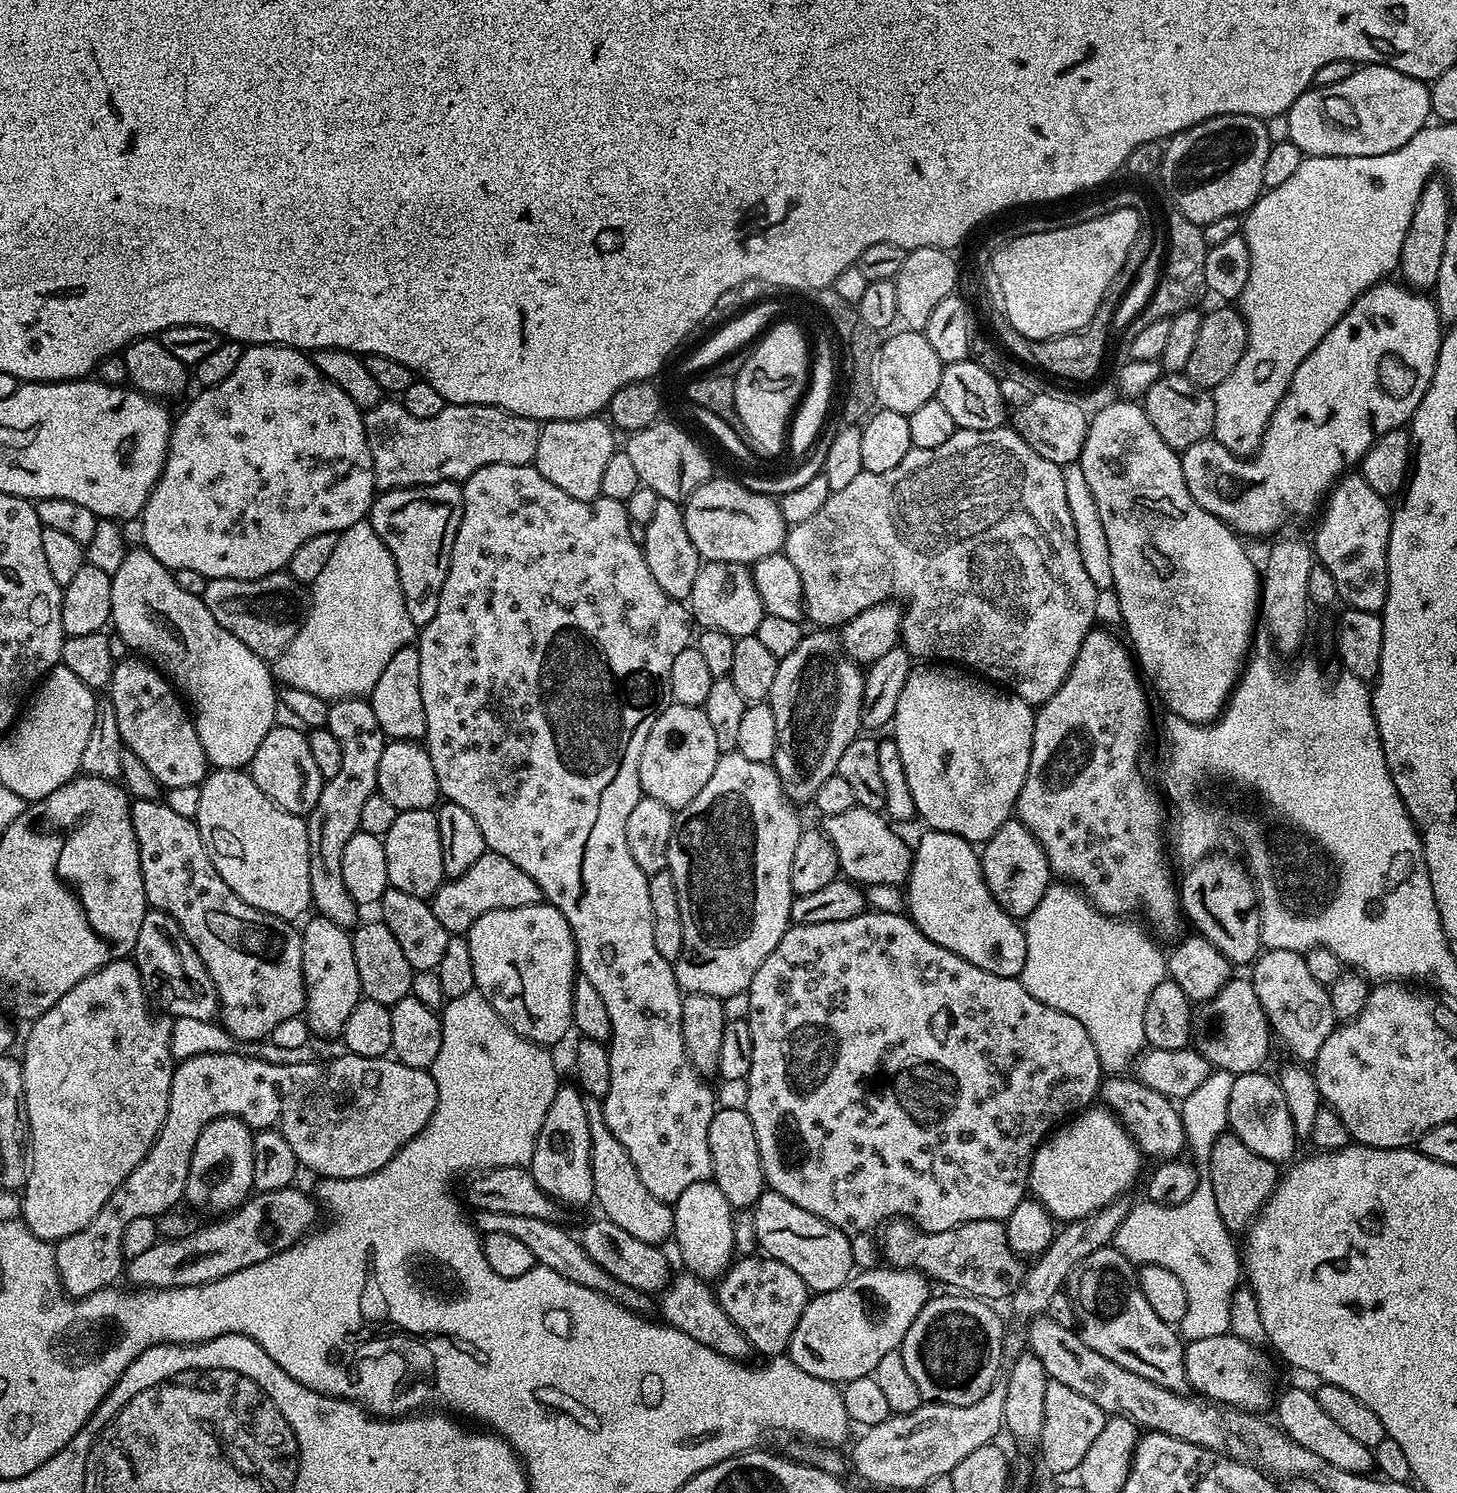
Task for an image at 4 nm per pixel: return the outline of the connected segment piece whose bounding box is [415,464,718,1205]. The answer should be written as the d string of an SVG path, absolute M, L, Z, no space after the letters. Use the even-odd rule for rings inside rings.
M532 464L482 466L463 481L462 491L462 518L454 538L446 582L442 582L438 614L434 614L428 625L419 629L418 643L415 645L418 650L422 706L426 710L426 747L434 766L434 778L438 778L441 797L462 806L462 810L468 811L474 822L478 822L488 851L502 854L502 858L510 858L518 870L526 870L526 874L538 882L541 897L553 904L562 918L566 918L576 943L579 975L590 978L606 1011L610 1013L612 1038L607 1045L610 1090L602 1101L606 1126L610 1126L610 1134L622 1142L622 1150L630 1154L630 1162L634 1162L634 1170L638 1170L638 1178L642 1178L646 1190L650 1190L654 1198L675 1205L676 1200L682 1198L682 1193L694 1186L694 1182L712 1180L708 1135L718 1103L713 1089L704 1085L707 1083L686 1054L682 1038L684 996L676 985L673 961L662 958L662 954L658 954L658 946L654 946L649 873L643 872L638 862L634 862L630 846L626 846L626 821L642 795L638 762L642 758L642 746L646 746L646 734L650 734L650 726L654 726L672 700L670 666L674 666L674 658L689 647L694 636L694 624L689 609L681 601L667 596L662 586L654 582L654 574L650 574L650 566L646 566L643 547L635 545L630 538L630 520L625 501L601 495L595 500L570 498L566 490L558 490L554 482L546 482L546 478L542 478L540 471Z

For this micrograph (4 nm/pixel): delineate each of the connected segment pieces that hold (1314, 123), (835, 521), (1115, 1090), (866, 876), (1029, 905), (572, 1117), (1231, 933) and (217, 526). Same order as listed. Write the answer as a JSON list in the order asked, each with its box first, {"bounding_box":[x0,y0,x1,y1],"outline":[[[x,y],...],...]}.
[{"bounding_box":[1286,64,1432,156],"outline":[[[1384,64],[1357,67],[1350,74],[1350,78],[1342,78],[1342,82],[1334,82],[1334,86],[1325,88],[1313,86],[1292,103],[1286,113],[1290,122],[1288,139],[1308,156],[1390,154],[1390,150],[1398,150],[1398,146],[1410,142],[1410,138],[1414,138],[1414,134],[1418,134],[1418,130],[1422,130],[1429,123],[1432,103],[1428,90],[1429,85],[1425,81],[1404,76]]]},{"bounding_box":[782,426,1098,706],"outline":[[[1001,426],[994,430],[962,428],[948,441],[942,442],[942,446],[934,446],[934,450],[912,447],[906,458],[894,466],[894,470],[882,470],[882,474],[860,472],[858,478],[852,479],[843,490],[828,496],[822,507],[811,518],[806,518],[806,522],[795,522],[789,527],[782,551],[790,558],[790,562],[794,562],[798,578],[802,578],[804,610],[807,619],[816,623],[813,625],[832,630],[862,614],[862,610],[870,610],[875,604],[899,602],[906,606],[900,618],[899,643],[909,656],[921,656],[919,659],[924,662],[955,662],[1003,686],[1015,696],[1021,696],[1027,704],[1033,706],[1045,704],[1058,690],[1058,686],[1062,686],[1066,674],[1078,658],[1086,634],[1097,623],[1098,589],[1094,582],[1090,582],[1086,566],[1082,566],[1082,554],[1078,554],[1074,518],[1070,518],[1070,506],[1066,503],[1064,469],[1050,462],[1050,458],[1042,458],[1042,454],[1030,447],[1012,426]]]},{"bounding_box":[1099,1074,1185,1161],"outline":[[[1112,1074],[1100,1085],[1099,1099],[1103,1107],[1120,1117],[1125,1128],[1132,1134],[1132,1141],[1139,1146],[1145,1157],[1160,1156],[1161,1161],[1174,1160],[1185,1151],[1184,1123],[1180,1117],[1181,1109],[1167,1096],[1150,1090],[1150,1086],[1124,1074]]]},{"bounding_box":[822,806,913,886],"outline":[[[859,806],[843,814],[823,817],[822,831],[834,846],[840,862],[840,872],[861,886],[868,884],[900,884],[908,879],[912,869],[913,849],[894,829],[887,815],[874,808]]]},{"bounding_box":[980,819,1054,918],"outline":[[[1018,819],[1007,820],[996,833],[984,841],[980,852],[980,865],[990,894],[1012,916],[1026,918],[1042,902],[1054,873],[1046,854],[1034,834]]]},{"bounding_box":[530,1083,594,1208],"outline":[[[561,1083],[557,1087],[554,1102],[550,1102],[550,1110],[546,1110],[546,1122],[542,1122],[542,1130],[538,1130],[530,1165],[536,1185],[557,1205],[564,1207],[565,1204],[568,1208],[591,1205],[594,1200],[594,1178],[590,1170],[590,1122],[586,1122],[584,1097],[575,1083]]]},{"bounding_box":[1178,854,1262,966],"outline":[[[1228,854],[1203,856],[1191,865],[1178,884],[1183,915],[1199,935],[1205,936],[1233,966],[1251,965],[1262,951],[1260,913],[1257,911],[1256,885],[1245,865]]]},{"bounding_box":[139,344,378,580],"outline":[[[253,344],[245,347],[242,358],[238,358],[238,366],[234,366],[234,371],[230,378],[226,378],[226,382],[218,382],[218,386],[205,388],[197,393],[185,406],[184,413],[175,417],[172,436],[168,439],[168,456],[164,459],[164,469],[161,470],[158,482],[152,488],[150,498],[139,517],[139,531],[144,531],[143,547],[169,570],[198,570],[198,574],[202,574],[207,580],[262,578],[266,574],[287,569],[291,555],[307,539],[327,532],[339,534],[369,515],[378,489],[364,429],[364,412],[357,404],[350,402],[350,398],[346,398],[346,394],[342,394],[342,390],[338,390],[334,382],[327,380],[301,349],[285,348],[283,344]]]}]

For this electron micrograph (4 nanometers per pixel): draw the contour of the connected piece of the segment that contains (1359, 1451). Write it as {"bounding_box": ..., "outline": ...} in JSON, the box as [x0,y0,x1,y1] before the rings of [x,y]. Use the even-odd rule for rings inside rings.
{"bounding_box":[1274,1388,1374,1476],"outline":[[[1290,1388],[1284,1391],[1274,1404],[1275,1419],[1285,1436],[1289,1436],[1298,1446],[1310,1450],[1310,1454],[1318,1454],[1318,1458],[1323,1458],[1330,1462],[1330,1466],[1338,1466],[1338,1470],[1346,1470],[1355,1476],[1366,1476],[1373,1471],[1374,1461],[1372,1449],[1362,1446],[1346,1430],[1340,1427],[1330,1417],[1324,1413],[1322,1406],[1318,1406],[1315,1395],[1308,1389]]]}

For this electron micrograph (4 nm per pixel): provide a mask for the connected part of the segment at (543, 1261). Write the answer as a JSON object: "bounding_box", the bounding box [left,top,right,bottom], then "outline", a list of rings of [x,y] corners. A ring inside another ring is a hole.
{"bounding_box":[471,1209,654,1314],"outline":[[[477,1209],[471,1215],[472,1224],[475,1225],[477,1232],[481,1235],[490,1233],[511,1234],[514,1238],[521,1239],[530,1249],[539,1267],[552,1270],[567,1281],[574,1282],[575,1285],[584,1286],[587,1289],[602,1293],[604,1296],[615,1300],[623,1308],[628,1308],[632,1312],[648,1314],[654,1302],[649,1293],[634,1290],[624,1283],[618,1282],[612,1275],[606,1273],[589,1255],[584,1252],[579,1239],[558,1226],[555,1221],[544,1220],[540,1218],[523,1217],[522,1215],[502,1214],[498,1211],[486,1211]]]}

